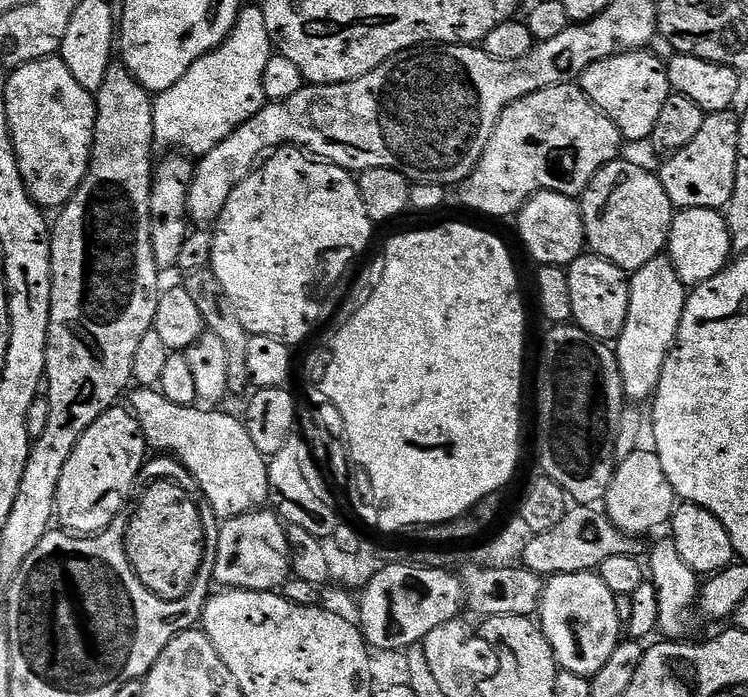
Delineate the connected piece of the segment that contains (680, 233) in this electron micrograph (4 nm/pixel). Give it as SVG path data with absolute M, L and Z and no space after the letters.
M685 208L673 215L672 229L668 231L666 256L681 284L695 286L714 278L724 271L732 255L727 222L717 209Z

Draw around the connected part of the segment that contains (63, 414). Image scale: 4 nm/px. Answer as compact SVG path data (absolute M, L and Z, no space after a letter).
M123 66L109 67L107 74L104 75L102 86L94 95L96 97L96 129L94 130L94 142L92 143L92 163L88 166L87 179L81 184L78 193L81 200L79 207L80 244L76 244L76 256L80 256L80 260L76 260L76 272L72 272L72 268L68 268L68 272L64 272L64 268L60 268L60 264L56 264L56 312L50 312L49 318L49 324L52 325L52 352L45 352L44 375L46 377L46 392L48 388L46 408L52 411L52 428L56 428L56 432L60 432L60 428L64 428L64 432L68 432L68 428L72 428L72 436L76 436L76 428L87 430L102 413L108 411L119 401L116 399L120 395L120 399L125 395L126 389L133 383L132 367L134 366L135 352L138 351L139 344L153 331L154 312L162 293L162 285L160 286L161 273L157 269L156 260L153 258L152 252L150 250L146 251L145 240L145 237L150 232L148 225L150 220L148 199L152 196L152 178L154 175L154 163L152 164L152 148L154 149L152 100L149 93L145 92L132 79L128 69Z

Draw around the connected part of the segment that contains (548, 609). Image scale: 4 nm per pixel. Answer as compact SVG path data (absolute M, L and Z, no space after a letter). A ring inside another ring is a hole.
M595 571L575 572L553 576L543 585L539 595L538 620L548 620L548 645L556 656L564 656L564 644L575 649L574 638L580 632L580 640L588 640L588 632L608 632L608 644L622 640L622 618L616 609L618 596L613 593ZM576 620L576 624L572 624Z

